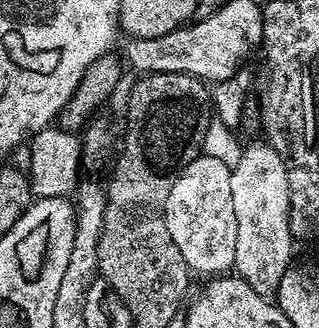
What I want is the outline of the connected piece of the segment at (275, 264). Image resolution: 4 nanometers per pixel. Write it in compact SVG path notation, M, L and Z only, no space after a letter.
M268 143L245 145L241 158L232 167L231 204L235 207L235 259L233 269L236 276L252 287L256 293L272 298L279 287L279 279L291 268L295 238L289 226L289 184L287 171L280 155Z

